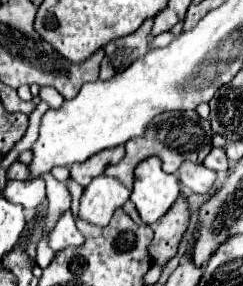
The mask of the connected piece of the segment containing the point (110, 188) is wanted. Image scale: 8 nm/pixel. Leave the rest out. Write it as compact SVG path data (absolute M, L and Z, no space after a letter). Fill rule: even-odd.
M100 175L84 189L80 199L80 217L94 225L108 225L108 219L118 207L130 199L130 189L118 179Z

